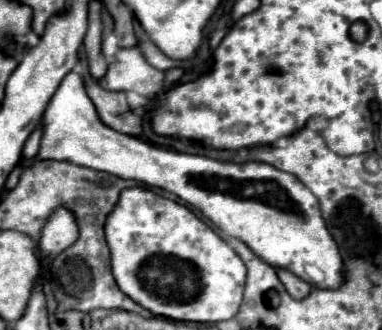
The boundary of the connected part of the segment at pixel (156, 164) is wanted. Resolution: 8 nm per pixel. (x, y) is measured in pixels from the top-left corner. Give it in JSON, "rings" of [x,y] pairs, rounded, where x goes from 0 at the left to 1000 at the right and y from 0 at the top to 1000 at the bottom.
{"rings":[[[181,215],[134,294],[113,361],[102,482],[186,488],[196,500],[275,518],[322,542],[353,542],[395,567],[458,585],[521,633],[579,700],[636,730],[683,791],[746,815],[835,876],[887,876],[903,852],[903,803],[872,712],[840,658],[830,597],[762,524],[704,494],[605,494],[526,470],[463,464],[401,445],[374,421],[322,409],[280,385],[223,282],[217,239]]]}

